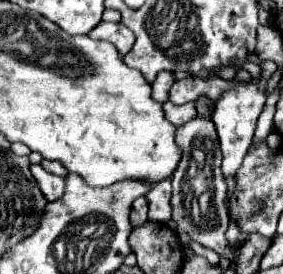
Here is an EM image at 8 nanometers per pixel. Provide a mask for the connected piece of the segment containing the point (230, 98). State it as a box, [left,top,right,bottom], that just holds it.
[213,77,267,177]

